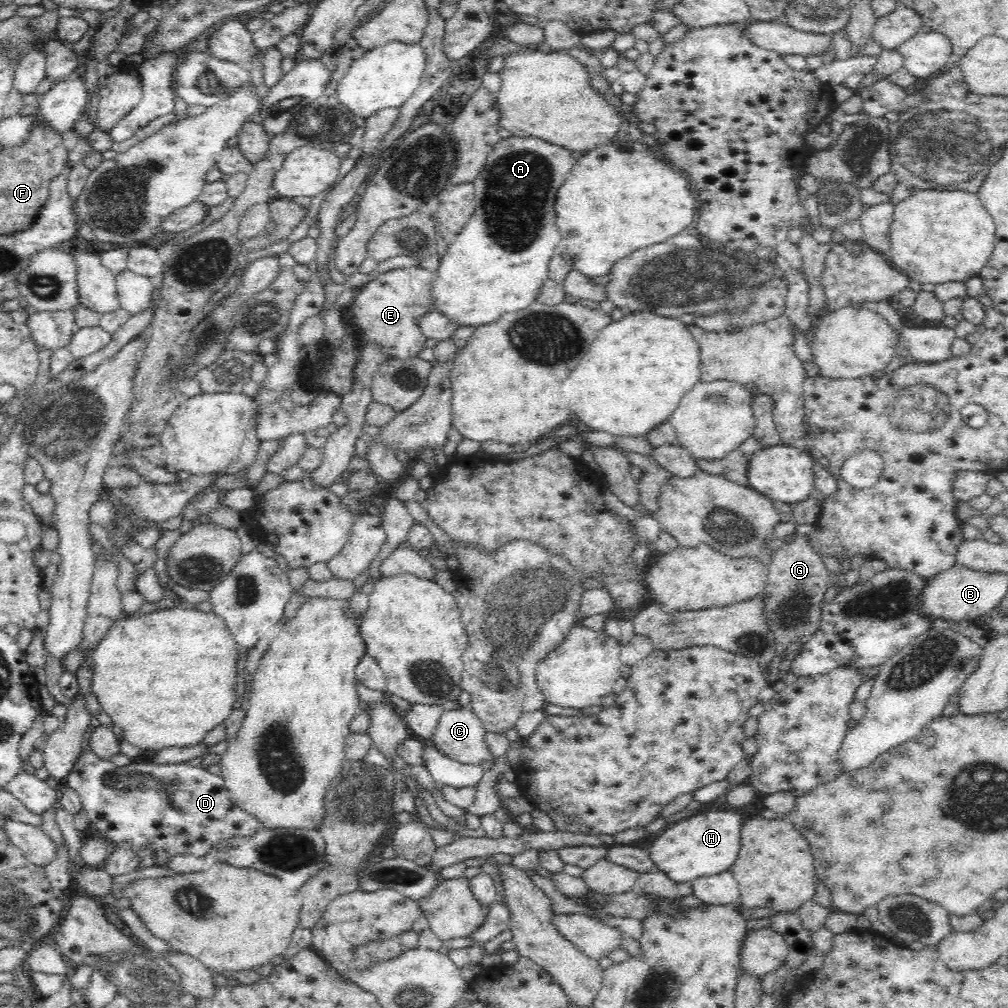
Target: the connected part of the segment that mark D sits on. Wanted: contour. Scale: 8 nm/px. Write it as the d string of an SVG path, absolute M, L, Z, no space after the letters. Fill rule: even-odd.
M82 752L78 763L63 781L74 792L80 795L83 808L95 832L108 840L109 850L116 850L120 842L131 842L131 849L140 852L142 848L150 848L155 852L164 850L167 858L174 854L191 854L192 856L204 856L218 843L230 840L234 836L254 836L258 832L261 822L231 800L225 780L218 774L210 774L202 767L192 766L188 762L184 764L155 764L142 760L133 762L127 766L117 766L109 760L99 758L97 754Z

